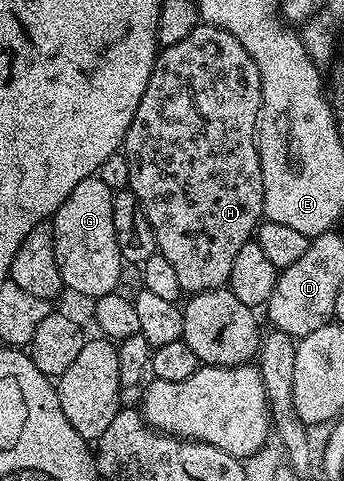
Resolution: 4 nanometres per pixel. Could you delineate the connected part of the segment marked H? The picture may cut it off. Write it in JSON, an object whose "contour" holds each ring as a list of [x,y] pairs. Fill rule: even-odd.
{"contour":[[[200,23],[192,33],[177,45],[163,48],[154,61],[152,77],[148,77],[148,89],[144,89],[144,97],[140,97],[140,105],[136,105],[136,117],[132,117],[132,125],[128,125],[124,155],[126,151],[126,171],[130,174],[129,190],[136,193],[142,203],[144,213],[148,213],[148,221],[152,225],[152,233],[156,233],[158,254],[168,257],[172,270],[180,281],[180,289],[184,293],[211,291],[217,287],[226,287],[230,281],[232,264],[236,261],[236,253],[245,243],[251,242],[257,232],[259,223],[263,222],[262,206],[264,205],[264,177],[260,169],[258,156],[258,120],[262,114],[262,78],[260,69],[256,69],[256,61],[248,53],[234,34],[222,30],[218,26]]]}

